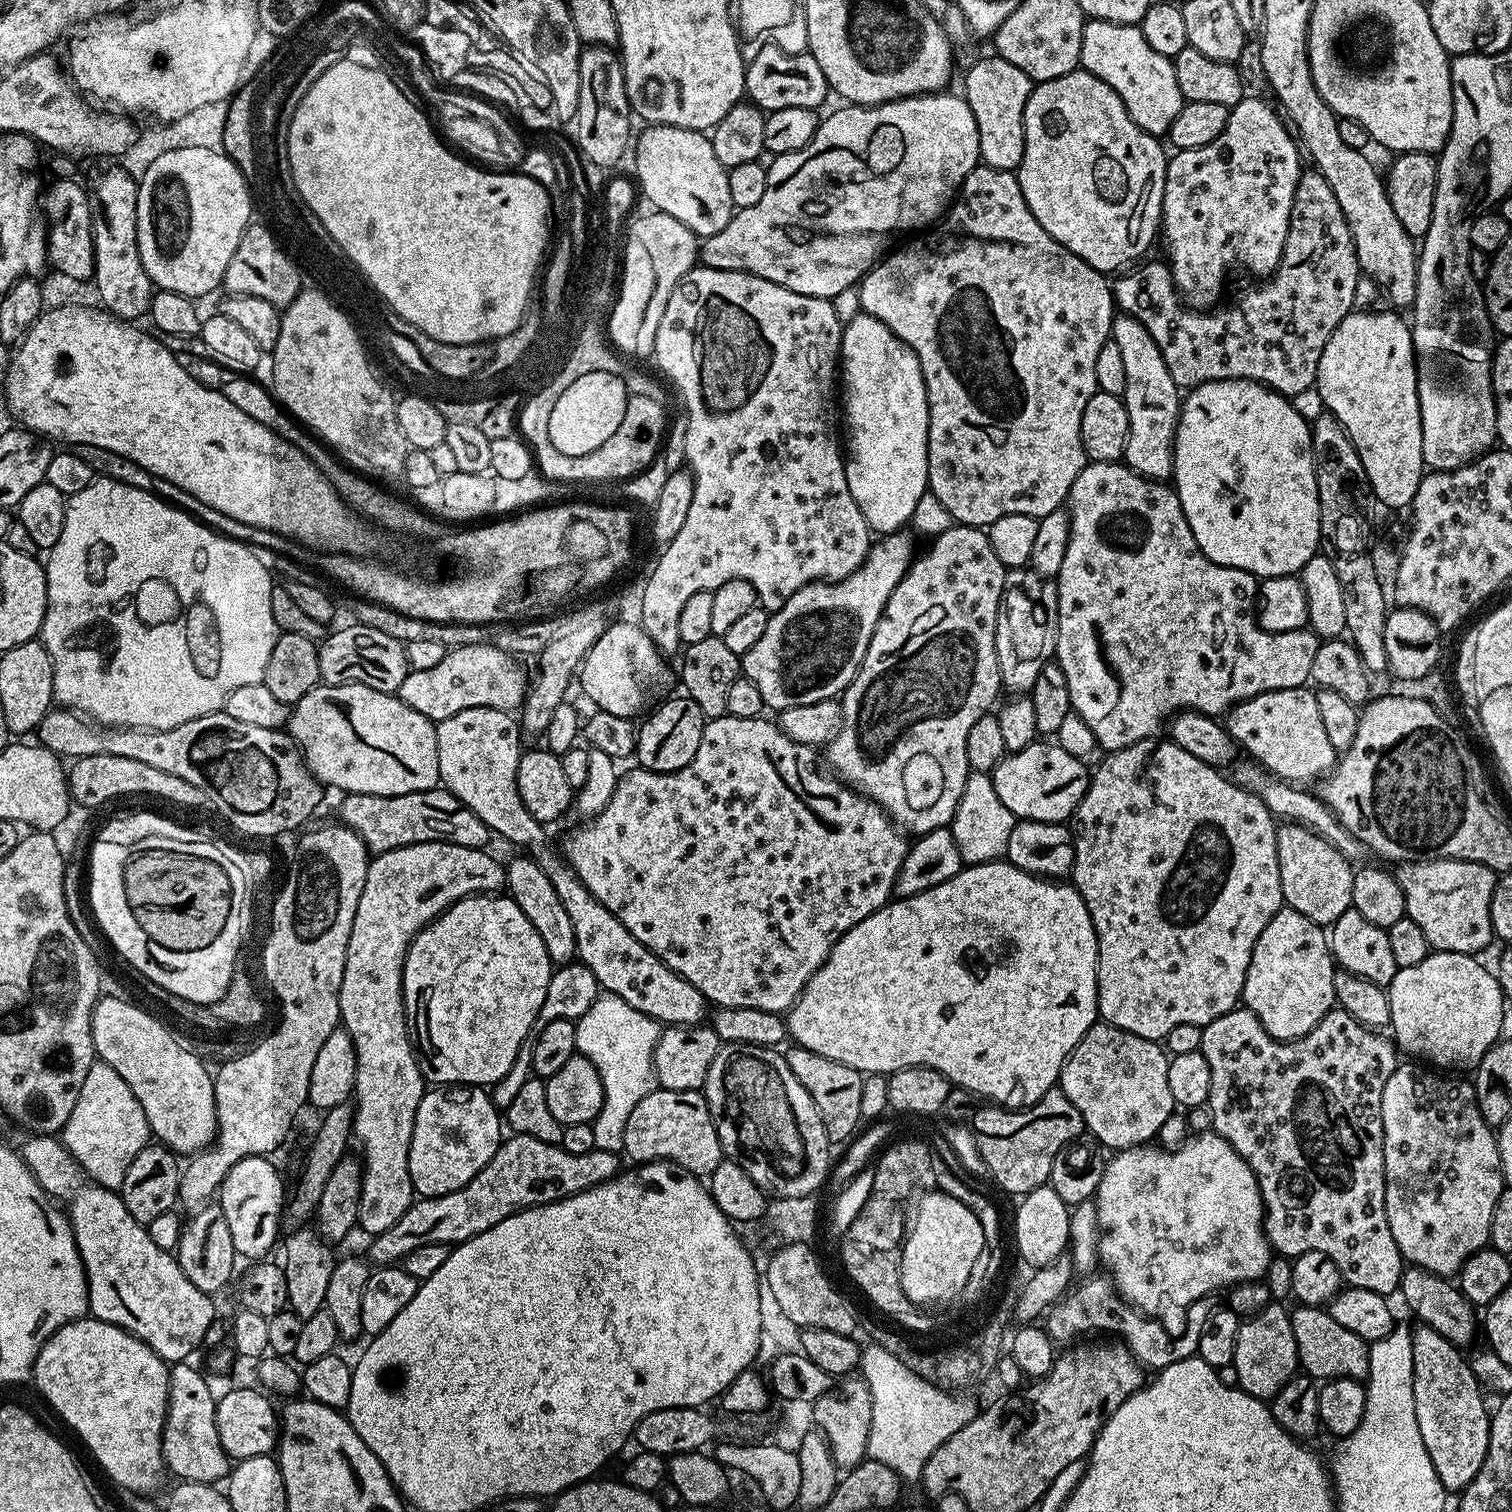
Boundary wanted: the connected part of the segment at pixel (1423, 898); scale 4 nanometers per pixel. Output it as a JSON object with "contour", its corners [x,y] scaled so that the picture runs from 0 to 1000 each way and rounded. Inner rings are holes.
{"contour":[[[930,569],[923,572],[922,579],[925,586],[927,586],[929,603],[933,608],[938,610],[940,618],[943,618],[945,628],[979,631],[984,624],[987,624],[985,594],[991,579],[987,575],[972,569]]]}

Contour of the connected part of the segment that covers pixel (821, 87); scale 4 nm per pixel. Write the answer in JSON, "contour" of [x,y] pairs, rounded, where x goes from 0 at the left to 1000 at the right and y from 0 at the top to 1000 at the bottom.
{"contour":[[[507,29],[501,33],[501,38],[492,46],[492,60],[494,65],[506,75],[521,73],[522,70],[533,70],[542,72],[542,68],[549,63],[546,49],[538,41],[536,34],[521,35],[515,30]]]}

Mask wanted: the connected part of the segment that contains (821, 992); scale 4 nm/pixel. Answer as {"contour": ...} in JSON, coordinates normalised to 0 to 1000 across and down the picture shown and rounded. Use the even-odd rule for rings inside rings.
{"contour":[[[663,568],[657,569],[653,571],[642,571],[636,574],[628,583],[623,583],[623,586],[618,586],[618,589],[610,589],[610,591],[604,591],[597,594],[591,595],[589,597],[581,601],[575,607],[570,607],[557,620],[551,626],[550,630],[548,632],[548,636],[544,638],[536,647],[534,651],[530,655],[530,657],[526,661],[526,664],[520,670],[520,677],[521,678],[521,685],[528,692],[533,694],[538,694],[538,697],[544,697],[544,700],[552,700],[552,702],[557,702],[557,705],[562,705],[567,708],[569,710],[589,710],[596,709],[600,706],[616,706],[618,709],[622,709],[626,713],[628,718],[637,721],[644,726],[649,725],[649,728],[655,729],[659,731],[663,731],[667,734],[677,734],[686,730],[692,723],[696,722],[699,719],[701,713],[701,707],[704,706],[704,701],[712,692],[714,687],[718,685],[722,678],[726,677],[726,670],[725,668],[725,632],[726,626],[725,625],[725,616],[724,610],[721,607],[721,602],[718,597],[714,593],[714,589],[706,583],[696,583],[695,581],[689,579],[682,579],[681,577],[677,577],[670,571],[665,570]]]}

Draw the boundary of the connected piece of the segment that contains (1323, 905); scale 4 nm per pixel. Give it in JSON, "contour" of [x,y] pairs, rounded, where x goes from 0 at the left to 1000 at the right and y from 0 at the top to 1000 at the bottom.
{"contour":[[[847,544],[844,548],[845,575],[850,599],[872,612],[880,612],[891,601],[894,600],[895,572],[881,558],[870,553],[860,545]]]}

